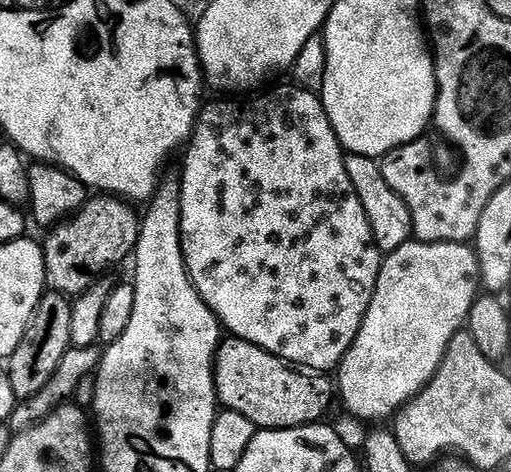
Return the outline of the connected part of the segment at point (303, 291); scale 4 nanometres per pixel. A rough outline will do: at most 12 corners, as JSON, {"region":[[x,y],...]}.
{"region":[[314,90],[206,100],[187,275],[333,371],[383,255]]}

